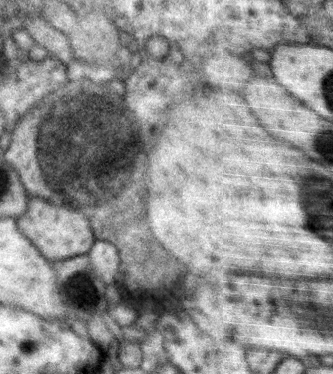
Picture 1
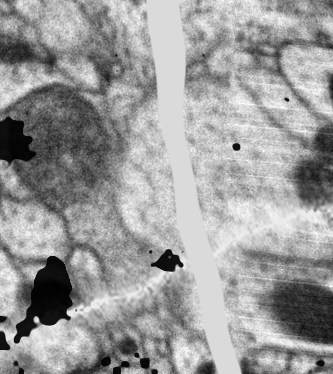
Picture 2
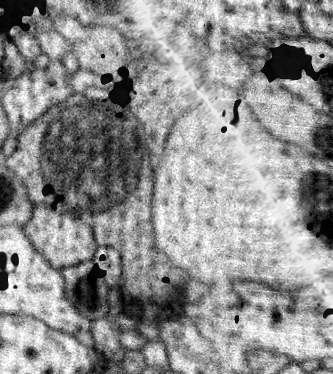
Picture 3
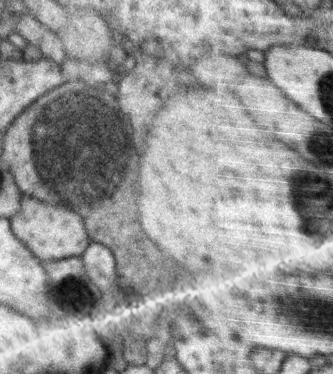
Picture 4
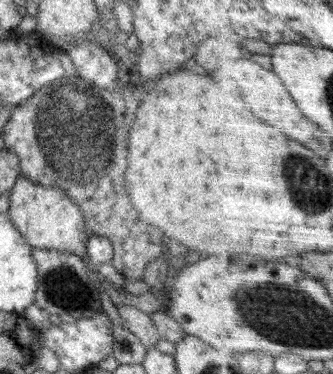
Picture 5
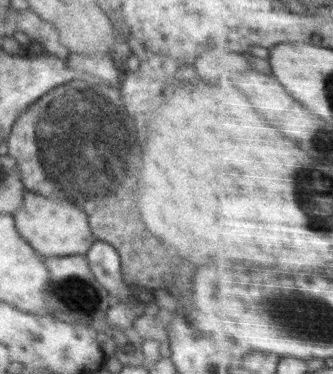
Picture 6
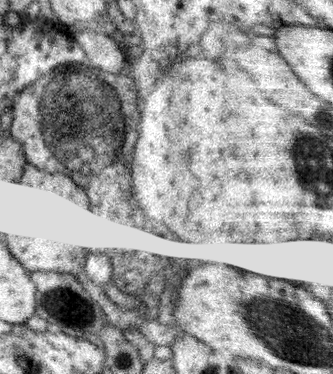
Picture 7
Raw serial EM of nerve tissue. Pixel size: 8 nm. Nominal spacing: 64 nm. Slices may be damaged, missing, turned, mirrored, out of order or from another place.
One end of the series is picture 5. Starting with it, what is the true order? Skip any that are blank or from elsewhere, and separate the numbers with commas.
5, 7, 2, 6, 4, 1, 3

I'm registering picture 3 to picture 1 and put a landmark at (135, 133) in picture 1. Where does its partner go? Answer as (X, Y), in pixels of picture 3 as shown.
(138, 139)

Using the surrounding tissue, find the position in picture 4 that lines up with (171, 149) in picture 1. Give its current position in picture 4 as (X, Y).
(166, 151)

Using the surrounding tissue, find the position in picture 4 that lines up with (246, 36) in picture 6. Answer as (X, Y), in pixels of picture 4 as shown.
(241, 38)

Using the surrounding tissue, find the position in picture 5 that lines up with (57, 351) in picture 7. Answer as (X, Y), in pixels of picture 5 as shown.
(60, 340)

